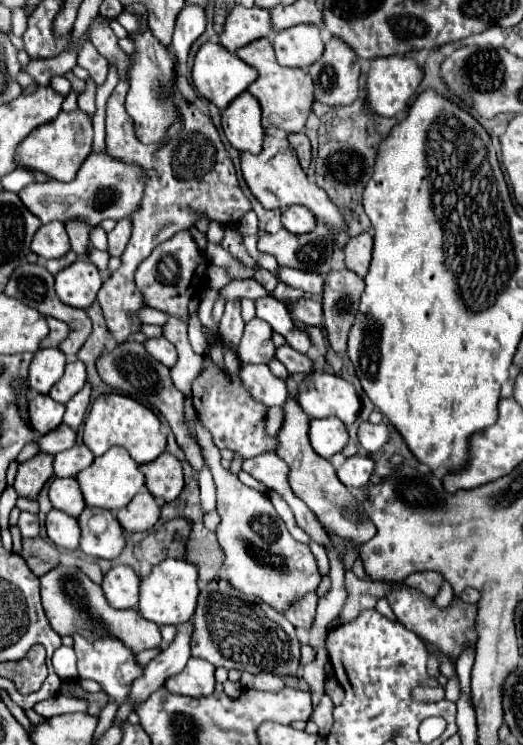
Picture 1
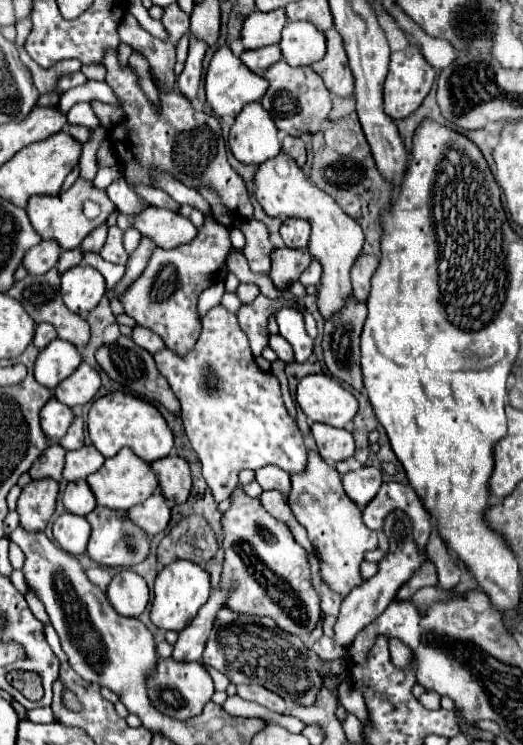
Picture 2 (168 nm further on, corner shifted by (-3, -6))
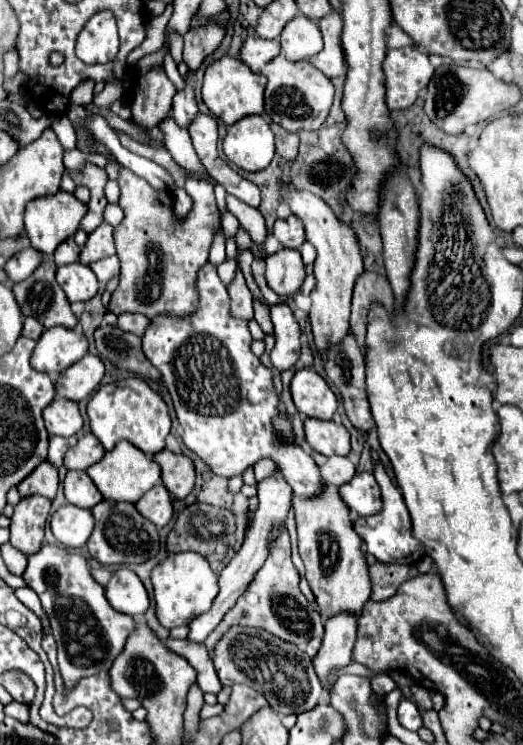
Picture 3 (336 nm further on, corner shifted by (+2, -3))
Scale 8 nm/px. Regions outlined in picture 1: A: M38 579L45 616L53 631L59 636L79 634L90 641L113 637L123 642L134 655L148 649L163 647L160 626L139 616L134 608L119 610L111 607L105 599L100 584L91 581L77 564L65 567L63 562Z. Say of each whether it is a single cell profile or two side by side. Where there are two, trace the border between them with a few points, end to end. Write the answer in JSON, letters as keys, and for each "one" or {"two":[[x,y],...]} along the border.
{"A":"one"}

